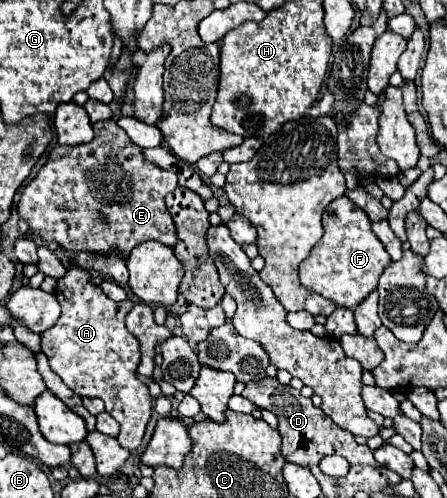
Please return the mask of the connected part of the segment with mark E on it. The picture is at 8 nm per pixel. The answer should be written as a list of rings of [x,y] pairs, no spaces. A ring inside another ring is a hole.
[[[106,119],[106,121],[98,121],[94,123],[94,139],[90,143],[84,145],[74,145],[74,147],[66,147],[66,145],[56,145],[46,161],[46,165],[38,171],[38,175],[24,187],[22,197],[18,201],[18,215],[20,219],[28,221],[30,231],[34,233],[34,237],[48,241],[48,243],[58,243],[60,247],[68,249],[68,251],[96,251],[96,253],[104,253],[110,247],[120,247],[120,251],[124,255],[128,255],[132,251],[132,247],[136,247],[142,241],[154,239],[160,241],[164,245],[174,245],[176,241],[176,229],[174,229],[174,221],[164,205],[164,197],[166,193],[174,191],[178,185],[176,175],[170,171],[162,171],[156,165],[150,165],[150,161],[144,159],[142,149],[130,141],[130,137],[126,137],[126,133],[116,125],[114,119]],[[120,187],[130,187],[130,197],[124,199],[114,199],[114,201],[106,201],[104,197],[108,197],[110,189],[114,189],[114,195],[120,193]],[[98,211],[102,211],[108,217],[108,223],[100,223],[98,221]]]

